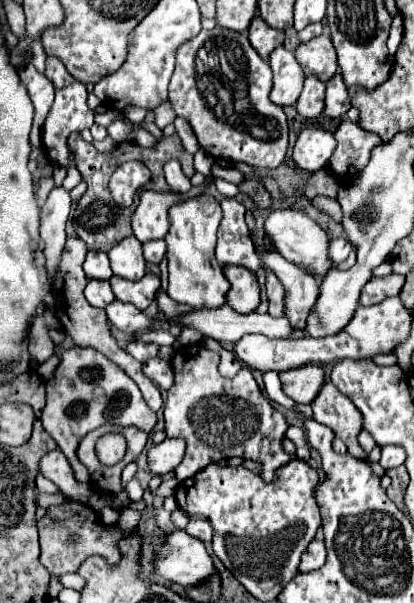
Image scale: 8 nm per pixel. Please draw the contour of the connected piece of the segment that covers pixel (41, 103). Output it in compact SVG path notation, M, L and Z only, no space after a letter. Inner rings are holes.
M30 61L24 63L18 69L18 73L20 73L20 79L30 93L30 99L32 99L34 107L33 124L30 132L31 150L34 152L32 157L34 159L29 162L29 167L34 175L37 171L35 161L43 146L41 141L42 123L44 123L44 119L50 111L50 105L54 101L54 85L50 83L50 79L46 79L46 75L38 73L36 67Z

